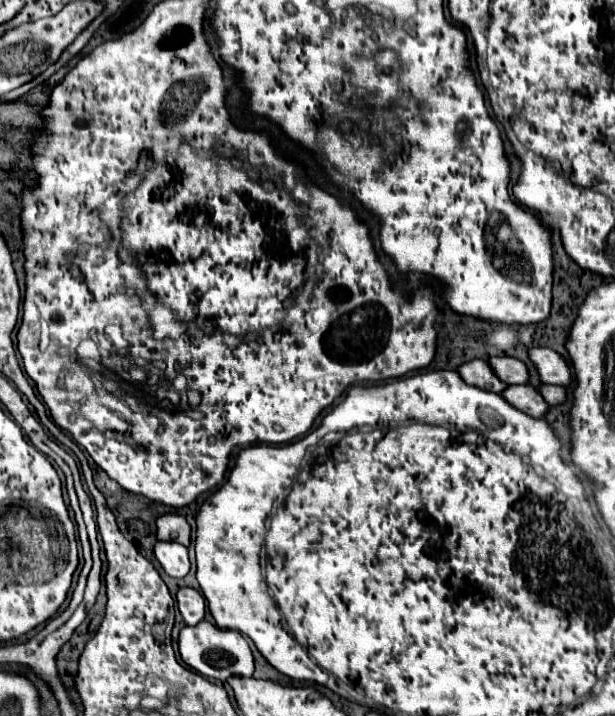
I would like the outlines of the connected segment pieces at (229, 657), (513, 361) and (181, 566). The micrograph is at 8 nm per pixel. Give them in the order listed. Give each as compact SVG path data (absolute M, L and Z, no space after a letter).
M207 620L185 626L179 632L179 652L181 660L193 668L195 672L225 682L229 676L253 676L253 654L249 648L249 642L243 638L241 632L235 630L221 630Z
M489 358L493 374L505 384L527 384L527 368L517 358Z
M157 542L155 558L163 566L163 570L173 578L183 578L189 572L189 556L187 548L177 542Z

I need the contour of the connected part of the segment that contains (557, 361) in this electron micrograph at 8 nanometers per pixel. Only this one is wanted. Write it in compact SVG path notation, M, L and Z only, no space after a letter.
M529 348L529 360L533 362L539 380L545 384L567 386L571 382L569 364L551 348Z

